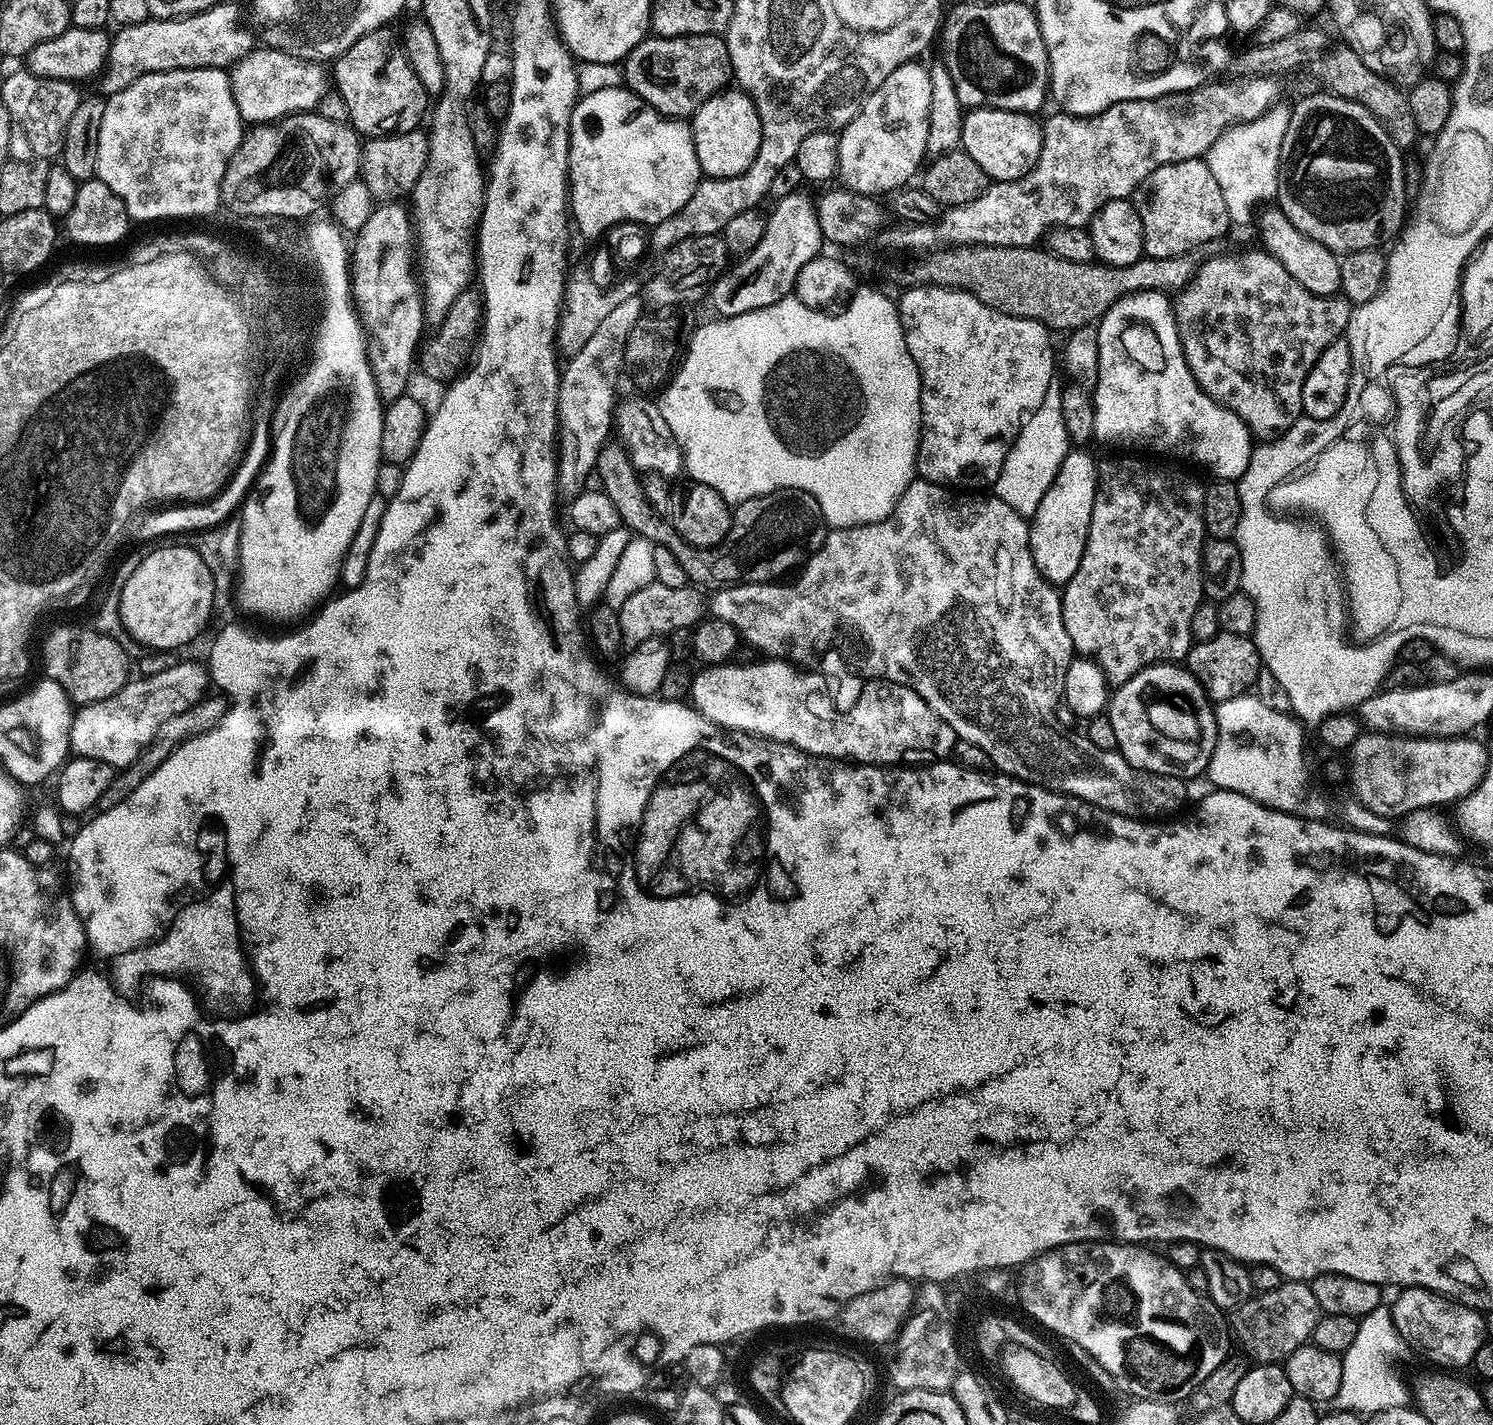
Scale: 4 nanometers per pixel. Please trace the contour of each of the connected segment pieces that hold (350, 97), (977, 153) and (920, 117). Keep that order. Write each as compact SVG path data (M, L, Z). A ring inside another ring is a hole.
M369 34L358 38L350 50L343 52L334 61L334 88L345 99L351 127L364 138L386 136L395 133L397 129L401 132L413 131L423 116L425 119L430 104L424 83L418 74L414 74L410 62L402 54L391 56L388 44L382 37L380 34Z
M973 108L965 111L960 142L962 151L970 154L988 175L989 181L1017 180L1032 172L1042 154L1044 130L1041 121L1026 112L1001 108Z
M913 62L898 66L877 92L864 99L860 113L838 136L838 180L843 187L857 196L880 198L883 192L903 189L907 180L921 171L920 163L926 160L931 89L928 68Z

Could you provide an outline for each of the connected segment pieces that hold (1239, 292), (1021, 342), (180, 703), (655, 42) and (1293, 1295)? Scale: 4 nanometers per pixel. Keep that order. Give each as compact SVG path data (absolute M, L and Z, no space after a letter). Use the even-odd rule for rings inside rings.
M1266 251L1240 252L1237 256L1224 255L1217 254L1207 257L1201 263L1200 269L1196 271L1196 275L1192 277L1192 281L1185 288L1180 289L1174 300L1176 329L1180 332L1180 345L1184 351L1186 362L1201 390L1211 400L1217 400L1222 407L1228 408L1236 414L1257 441L1267 442L1281 436L1303 413L1302 386L1306 382L1306 374L1310 374L1314 362L1318 362L1318 358L1322 358L1322 350L1326 350L1326 346L1330 346L1330 342L1341 339L1347 333L1354 306L1343 294L1334 296L1312 294L1310 290L1306 290L1306 286L1301 286L1295 278L1290 278L1290 273L1284 269L1282 262L1278 262Z
M908 286L898 296L900 321L904 327L906 346L910 350L910 358L920 371L920 436L916 443L915 475L932 484L942 484L953 490L984 490L995 485L998 474L1002 470L1002 462L1006 458L1009 447L1016 438L1024 421L1032 415L1038 406L1042 406L1042 398L1046 398L1048 389L1053 387L1052 375L1058 372L1058 356L1052 353L1052 340L1049 329L1036 320L1027 320L1017 316L1007 316L974 298L968 292L959 292L953 288L937 288L935 286Z
M180 662L173 669L137 679L129 679L122 690L110 698L75 709L68 747L76 756L106 762L114 770L127 768L161 735L166 718L190 710L190 706L204 699L210 688L210 673L203 663Z
M720 34L674 38L653 35L626 57L622 67L623 83L651 108L673 118L691 117L711 96L725 91L733 79L728 43Z
M1284 1280L1269 1292L1253 1295L1238 1309L1240 1320L1248 1331L1248 1340L1261 1364L1280 1364L1288 1359L1298 1346L1309 1343L1322 1315L1318 1298L1314 1298L1311 1283L1303 1280Z

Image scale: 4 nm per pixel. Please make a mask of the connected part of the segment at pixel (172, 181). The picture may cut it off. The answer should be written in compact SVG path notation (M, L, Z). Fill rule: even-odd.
M179 68L169 72L151 72L138 78L130 86L111 93L104 101L102 130L98 130L98 162L95 179L106 182L126 206L129 217L136 220L172 220L175 216L208 216L216 207L221 207L220 183L226 172L230 158L235 154L241 141L244 140L246 122L238 114L234 102L232 81L229 73L223 68Z

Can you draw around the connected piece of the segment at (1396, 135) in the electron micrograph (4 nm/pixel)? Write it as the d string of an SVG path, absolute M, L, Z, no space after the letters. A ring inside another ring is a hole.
M1340 42L1340 45L1329 47L1322 57L1324 64L1323 87L1331 92L1333 96L1341 96L1347 100L1353 100L1361 104L1382 127L1390 134L1390 138L1401 150L1408 150L1412 143L1418 139L1414 114L1410 114L1410 102L1408 93L1397 81L1388 79L1383 72L1370 70L1366 62L1348 47L1347 43Z

